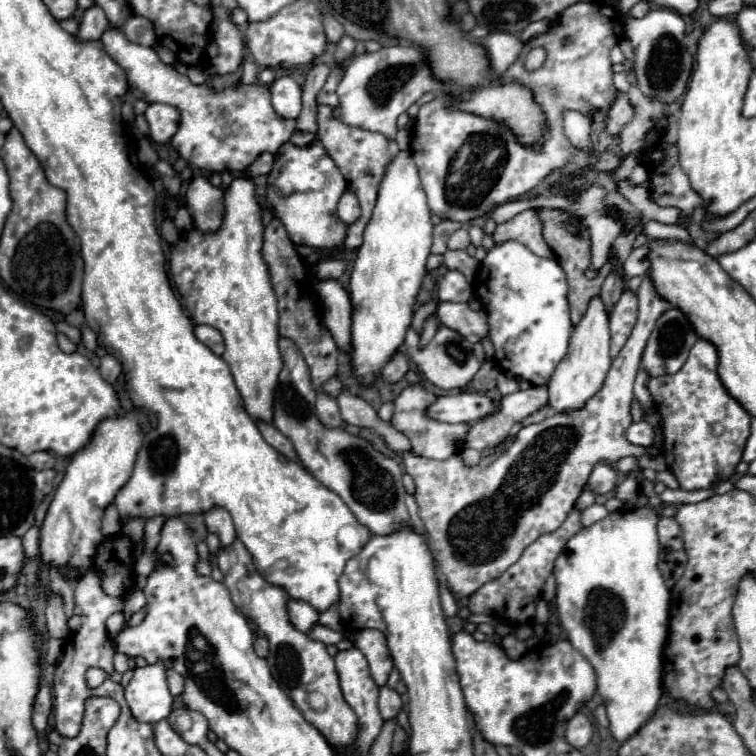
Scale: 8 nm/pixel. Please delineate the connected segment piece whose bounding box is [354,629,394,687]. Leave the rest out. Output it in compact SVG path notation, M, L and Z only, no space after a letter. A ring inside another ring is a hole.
M362 629L358 631L354 645L364 653L370 665L370 675L378 687L384 687L388 681L388 675L394 667L390 651L386 647L384 633L378 633L376 629Z

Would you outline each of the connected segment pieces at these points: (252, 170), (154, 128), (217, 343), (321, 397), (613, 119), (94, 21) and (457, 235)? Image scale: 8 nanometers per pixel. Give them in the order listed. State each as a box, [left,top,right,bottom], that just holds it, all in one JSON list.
[[246,153,274,177],[144,103,180,143],[194,325,224,355],[316,391,344,427],[606,91,634,139],[76,5,110,41],[448,229,470,249]]

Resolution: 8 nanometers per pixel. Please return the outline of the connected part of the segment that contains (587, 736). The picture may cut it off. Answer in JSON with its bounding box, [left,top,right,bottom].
[566,713,592,749]

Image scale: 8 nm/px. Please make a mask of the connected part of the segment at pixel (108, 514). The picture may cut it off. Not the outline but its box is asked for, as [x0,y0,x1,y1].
[102,505,122,535]

